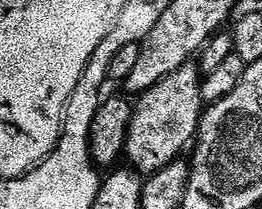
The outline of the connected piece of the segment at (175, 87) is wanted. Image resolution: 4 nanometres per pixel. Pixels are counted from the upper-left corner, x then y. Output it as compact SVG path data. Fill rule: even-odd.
M191 63L181 66L173 71L173 75L161 79L161 83L154 85L148 93L142 94L134 102L134 107L125 157L126 160L131 160L129 165L132 170L150 175L169 167L169 163L180 160L196 140L199 119L205 108L201 95L200 70Z

